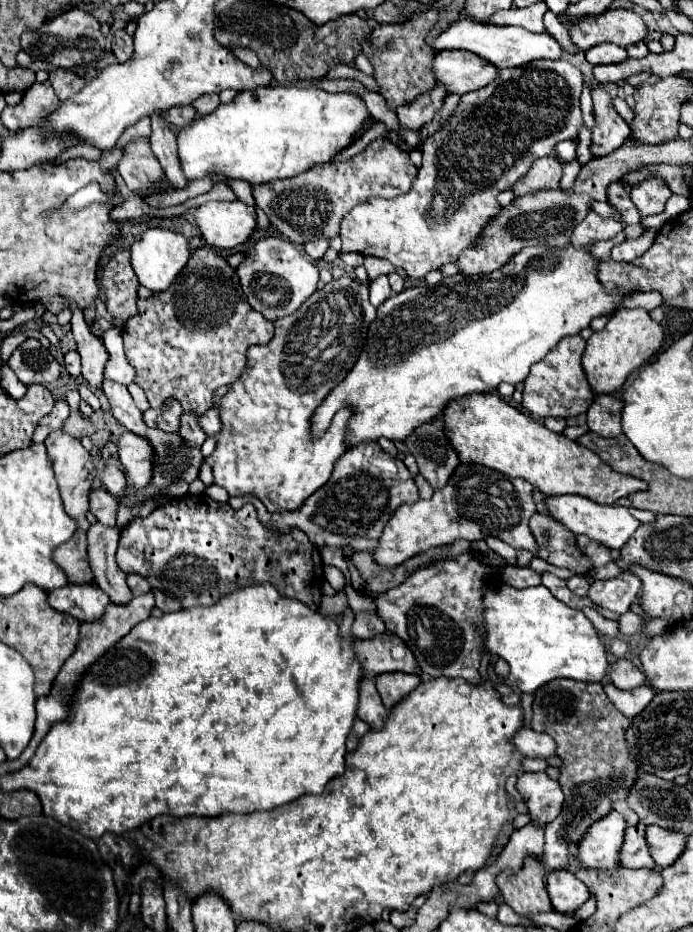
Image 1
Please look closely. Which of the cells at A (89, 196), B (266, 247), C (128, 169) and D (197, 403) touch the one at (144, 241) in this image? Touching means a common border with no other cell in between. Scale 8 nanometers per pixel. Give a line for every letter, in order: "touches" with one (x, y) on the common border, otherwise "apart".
A: apart
B: apart
C: apart
D: touches (175, 277)

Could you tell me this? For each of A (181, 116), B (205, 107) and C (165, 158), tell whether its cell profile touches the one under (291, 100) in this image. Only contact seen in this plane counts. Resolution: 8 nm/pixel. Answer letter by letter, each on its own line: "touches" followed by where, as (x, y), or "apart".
A: touches (189, 123)
B: touches (210, 112)
C: touches (179, 157)

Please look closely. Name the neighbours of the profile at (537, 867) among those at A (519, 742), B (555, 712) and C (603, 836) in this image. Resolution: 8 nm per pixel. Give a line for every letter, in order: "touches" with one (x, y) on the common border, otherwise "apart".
A: apart
B: touches (544, 863)
C: apart

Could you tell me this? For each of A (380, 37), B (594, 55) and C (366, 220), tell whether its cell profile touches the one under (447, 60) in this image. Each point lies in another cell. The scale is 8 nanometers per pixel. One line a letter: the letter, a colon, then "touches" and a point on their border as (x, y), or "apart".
A: touches (433, 67)
B: apart
C: touches (482, 86)

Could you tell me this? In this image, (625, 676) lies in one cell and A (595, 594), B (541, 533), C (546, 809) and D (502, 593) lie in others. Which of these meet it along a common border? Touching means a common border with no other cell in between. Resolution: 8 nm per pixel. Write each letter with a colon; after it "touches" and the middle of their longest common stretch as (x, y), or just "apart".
A: apart
B: apart
C: apart
D: touches (608, 672)

